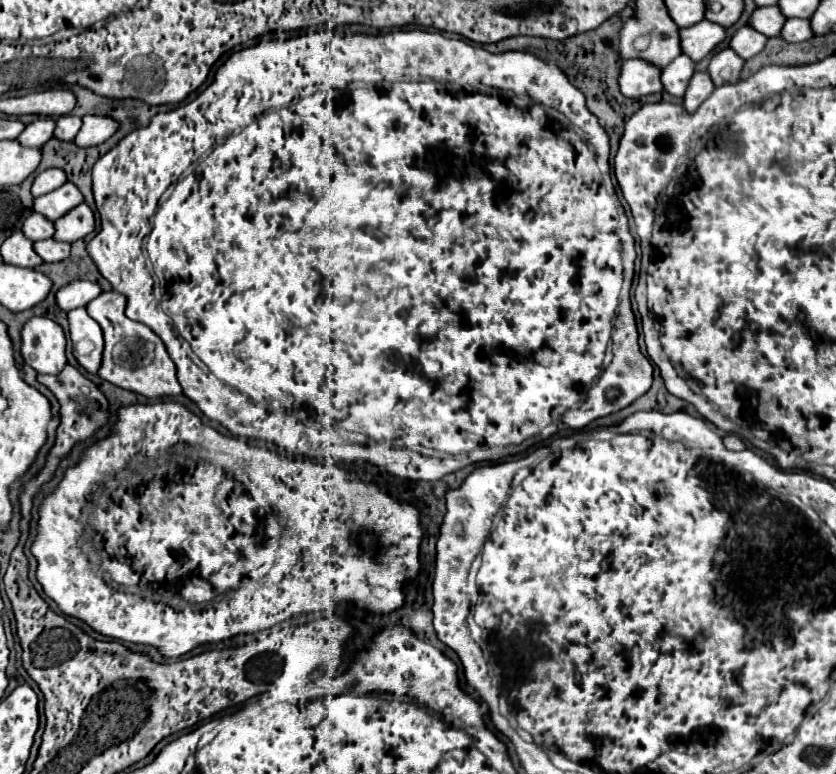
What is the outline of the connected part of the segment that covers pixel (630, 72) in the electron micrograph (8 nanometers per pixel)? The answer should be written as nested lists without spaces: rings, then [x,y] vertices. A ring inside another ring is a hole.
[[[626,60],[620,66],[618,84],[620,92],[626,98],[642,98],[648,94],[656,94],[662,90],[660,68],[644,60]]]

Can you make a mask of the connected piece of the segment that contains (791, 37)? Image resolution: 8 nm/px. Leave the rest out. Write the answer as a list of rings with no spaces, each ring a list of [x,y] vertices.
[[[790,18],[790,20],[786,20],[786,24],[782,26],[780,36],[782,36],[782,40],[786,40],[786,42],[804,42],[804,40],[810,40],[814,34],[812,34],[812,30],[810,30],[810,22],[808,22],[808,20]]]

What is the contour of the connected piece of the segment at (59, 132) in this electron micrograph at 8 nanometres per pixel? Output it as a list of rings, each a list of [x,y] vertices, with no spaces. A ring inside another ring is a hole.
[[[68,114],[68,116],[56,118],[56,132],[54,132],[54,138],[72,142],[74,136],[78,134],[80,126],[82,126],[82,118],[78,118],[78,116],[70,116],[70,114]]]

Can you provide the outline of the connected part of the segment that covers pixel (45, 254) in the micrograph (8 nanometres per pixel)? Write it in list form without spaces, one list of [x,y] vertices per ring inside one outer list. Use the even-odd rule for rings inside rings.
[[[54,238],[34,242],[34,250],[38,256],[42,256],[44,262],[60,262],[70,256],[70,244],[68,242],[58,242]]]

